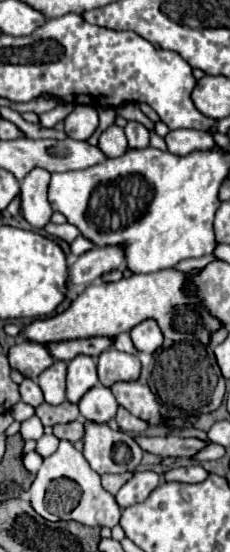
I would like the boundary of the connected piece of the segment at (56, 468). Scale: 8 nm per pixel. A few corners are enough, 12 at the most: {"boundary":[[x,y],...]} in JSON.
{"boundary":[[62,440],[30,486],[46,520],[114,528],[116,498]]}

